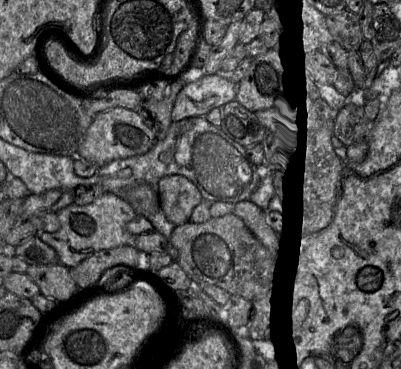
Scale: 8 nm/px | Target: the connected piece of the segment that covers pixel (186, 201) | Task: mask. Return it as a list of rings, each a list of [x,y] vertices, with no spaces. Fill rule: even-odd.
[[[165,176],[156,185],[161,210],[174,226],[189,221],[193,209],[202,201],[197,187],[183,176]]]

